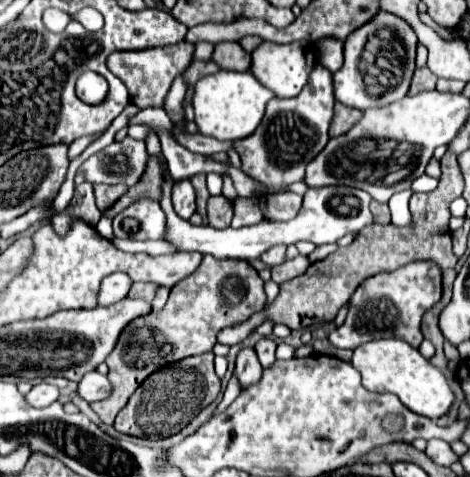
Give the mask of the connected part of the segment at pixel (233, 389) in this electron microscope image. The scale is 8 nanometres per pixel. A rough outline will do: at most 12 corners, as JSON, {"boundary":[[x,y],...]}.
{"boundary":[[231,376],[223,402],[217,406],[215,414],[225,410],[241,392],[239,380]]}

